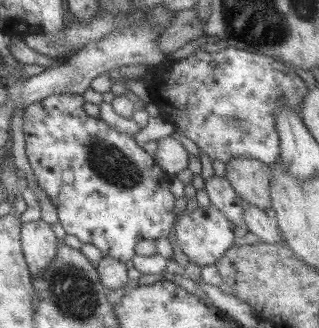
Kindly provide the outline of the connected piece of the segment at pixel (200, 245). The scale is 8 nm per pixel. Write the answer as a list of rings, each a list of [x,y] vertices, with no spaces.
[[[196,208],[191,213],[182,212],[173,223],[176,243],[190,264],[199,268],[213,265],[225,252],[234,245],[233,224],[216,208]]]

